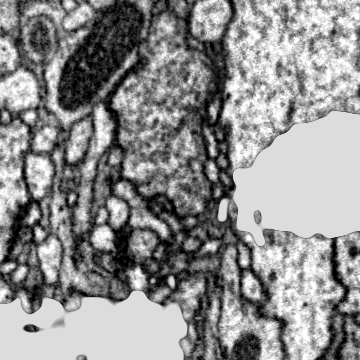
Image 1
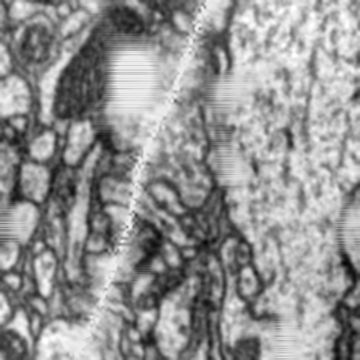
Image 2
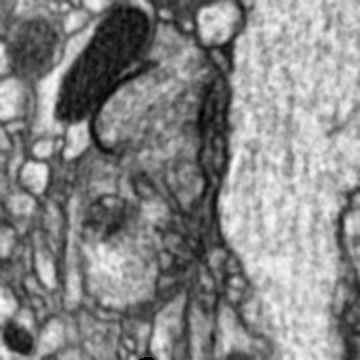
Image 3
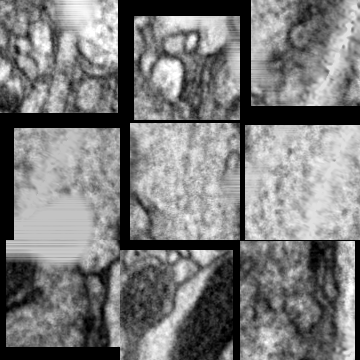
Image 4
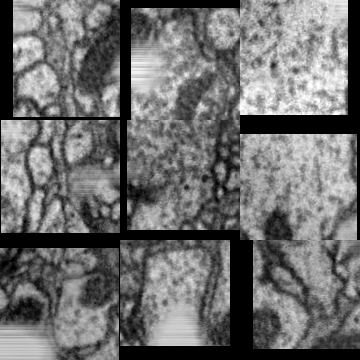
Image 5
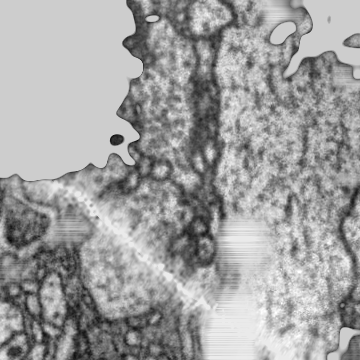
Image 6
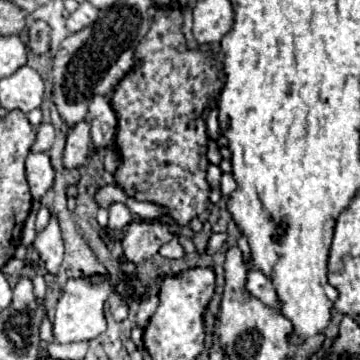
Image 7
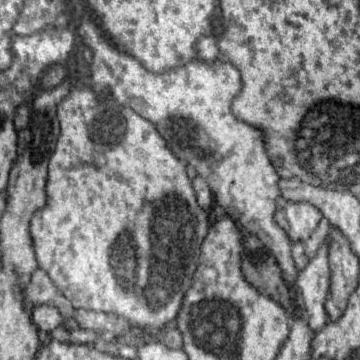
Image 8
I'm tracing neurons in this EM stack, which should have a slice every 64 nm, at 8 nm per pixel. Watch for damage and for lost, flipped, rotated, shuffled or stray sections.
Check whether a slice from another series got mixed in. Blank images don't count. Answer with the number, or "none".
8

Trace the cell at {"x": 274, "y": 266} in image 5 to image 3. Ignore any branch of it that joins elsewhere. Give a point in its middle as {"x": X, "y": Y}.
{"x": 235, "y": 288}

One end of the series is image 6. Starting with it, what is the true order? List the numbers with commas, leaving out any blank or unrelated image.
6, 4, 3, 2, 1, 7, 5

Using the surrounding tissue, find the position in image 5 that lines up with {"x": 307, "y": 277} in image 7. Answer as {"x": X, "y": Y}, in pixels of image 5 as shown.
{"x": 319, "y": 266}

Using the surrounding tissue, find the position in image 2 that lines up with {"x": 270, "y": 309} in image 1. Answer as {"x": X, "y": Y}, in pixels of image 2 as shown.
{"x": 273, "y": 303}

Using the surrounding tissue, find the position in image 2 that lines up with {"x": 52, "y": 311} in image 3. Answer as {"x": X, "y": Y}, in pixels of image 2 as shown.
{"x": 47, "y": 319}

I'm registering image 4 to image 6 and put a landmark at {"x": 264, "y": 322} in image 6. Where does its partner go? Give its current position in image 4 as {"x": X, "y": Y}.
{"x": 164, "y": 199}

